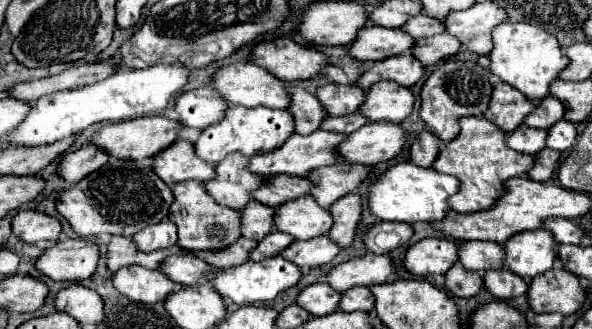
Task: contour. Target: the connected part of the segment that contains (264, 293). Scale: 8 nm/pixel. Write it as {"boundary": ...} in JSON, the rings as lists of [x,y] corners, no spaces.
{"boundary":[[[274,256],[274,258],[268,258],[268,260],[262,260],[262,262],[246,262],[238,268],[230,268],[230,270],[222,270],[218,268],[216,272],[210,272],[206,276],[208,282],[214,284],[214,288],[224,296],[224,298],[230,298],[232,302],[240,304],[240,306],[246,306],[246,304],[256,304],[256,302],[270,302],[274,300],[278,294],[286,292],[288,288],[296,286],[298,280],[302,278],[302,272],[300,268],[290,262],[290,260],[284,260],[282,256]]]}

